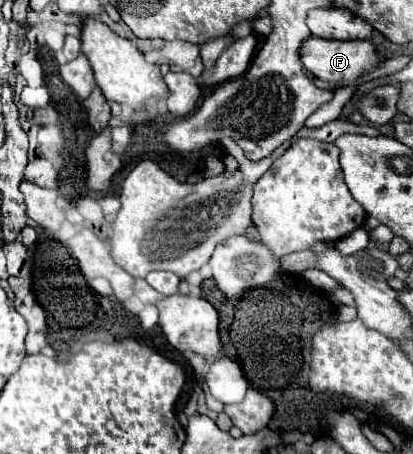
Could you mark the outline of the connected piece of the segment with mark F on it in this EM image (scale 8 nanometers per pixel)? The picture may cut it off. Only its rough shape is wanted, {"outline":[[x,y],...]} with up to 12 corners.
{"outline":[[309,37],[301,63],[343,87],[381,63],[371,41]]}

